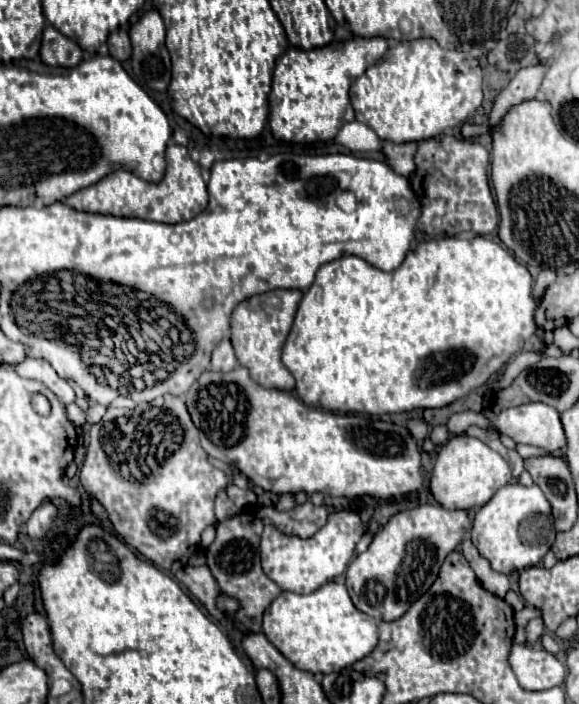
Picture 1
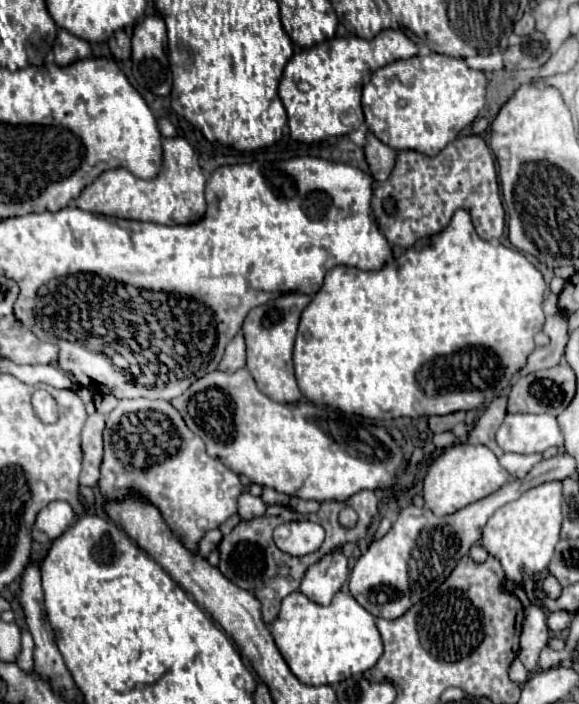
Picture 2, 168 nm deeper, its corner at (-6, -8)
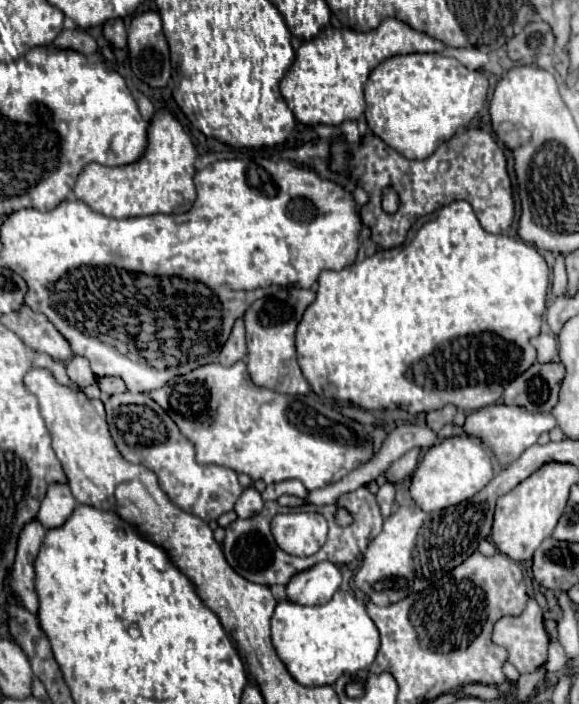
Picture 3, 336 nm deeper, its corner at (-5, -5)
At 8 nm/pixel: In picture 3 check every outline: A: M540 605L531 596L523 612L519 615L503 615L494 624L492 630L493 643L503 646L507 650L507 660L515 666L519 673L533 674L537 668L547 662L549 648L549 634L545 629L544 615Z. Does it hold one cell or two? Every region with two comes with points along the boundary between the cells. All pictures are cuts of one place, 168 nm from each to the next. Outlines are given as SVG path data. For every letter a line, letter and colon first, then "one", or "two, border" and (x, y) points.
A: one

